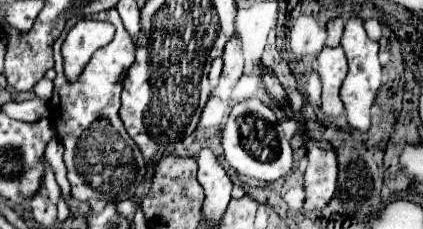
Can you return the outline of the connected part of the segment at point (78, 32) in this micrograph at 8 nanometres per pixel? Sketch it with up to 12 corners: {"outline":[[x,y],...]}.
{"outline":[[78,21],[64,45],[74,83],[88,59],[114,37],[108,21]]}

